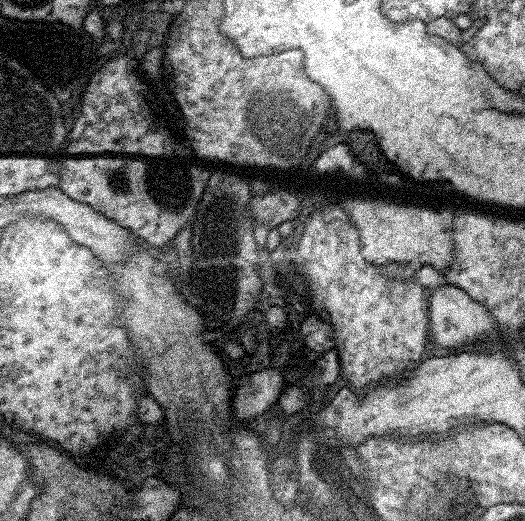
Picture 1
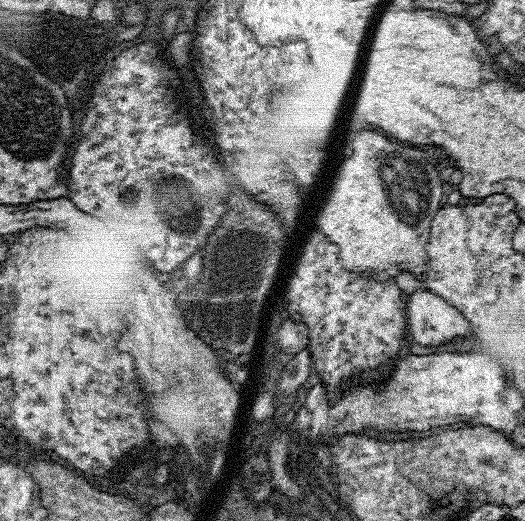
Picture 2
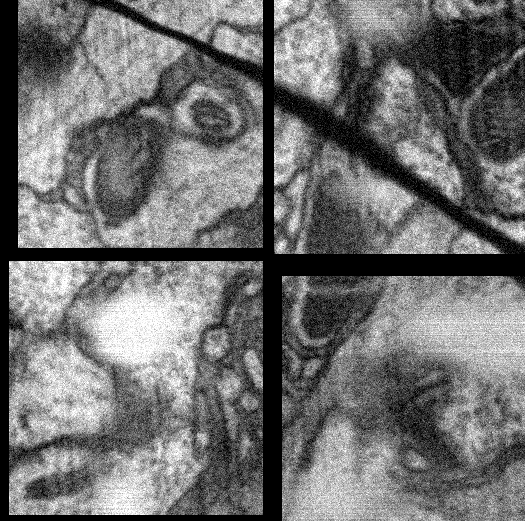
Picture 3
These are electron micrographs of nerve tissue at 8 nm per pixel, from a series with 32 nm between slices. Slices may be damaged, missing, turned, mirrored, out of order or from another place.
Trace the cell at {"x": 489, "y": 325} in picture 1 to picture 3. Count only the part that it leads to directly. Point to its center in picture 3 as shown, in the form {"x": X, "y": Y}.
{"x": 88, "y": 313}

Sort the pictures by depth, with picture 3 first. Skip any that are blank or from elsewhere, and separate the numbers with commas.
3, 2, 1

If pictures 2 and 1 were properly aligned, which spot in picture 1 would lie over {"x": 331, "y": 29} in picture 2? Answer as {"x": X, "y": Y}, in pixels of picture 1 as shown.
{"x": 329, "y": 34}

